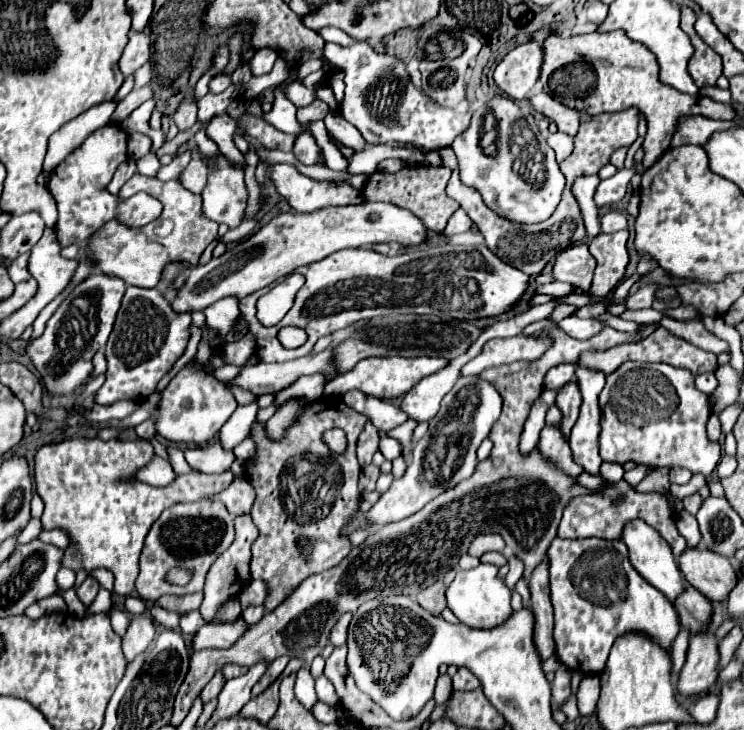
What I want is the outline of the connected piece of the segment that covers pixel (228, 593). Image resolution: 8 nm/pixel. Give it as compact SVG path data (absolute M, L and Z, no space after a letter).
M238 515L234 519L234 527L236 527L236 537L234 537L234 543L212 563L208 575L206 575L206 585L204 585L204 601L200 605L200 615L204 617L204 621L212 621L218 613L218 609L226 603L226 599L232 599L236 597L236 587L238 591L240 589L246 589L252 581L250 577L250 545L256 541L258 537L258 529L256 525L252 523L252 517L250 515Z

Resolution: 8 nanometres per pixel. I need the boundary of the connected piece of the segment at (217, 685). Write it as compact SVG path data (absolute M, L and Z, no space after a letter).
M216 673L214 679L212 679L212 681L202 689L202 693L200 693L202 703L208 703L210 699L218 697L218 693L222 691L222 685L224 685L224 675L222 675L222 673Z

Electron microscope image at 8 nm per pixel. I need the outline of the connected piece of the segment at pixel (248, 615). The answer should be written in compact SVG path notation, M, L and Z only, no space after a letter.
M258 605L258 607L248 607L248 609L244 609L242 611L242 617L244 617L244 621L248 623L248 625L256 625L262 617L264 617L264 607L262 605Z

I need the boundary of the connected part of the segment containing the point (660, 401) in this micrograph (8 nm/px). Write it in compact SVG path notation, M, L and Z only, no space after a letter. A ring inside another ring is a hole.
M622 363L614 373L606 375L606 385L600 393L602 419L600 419L600 457L608 463L624 465L626 461L634 461L638 465L646 465L652 469L658 467L684 467L690 473L702 473L708 477L720 457L722 449L718 443L708 441L706 437L706 421L710 417L708 395L694 387L694 375L688 369L670 367L666 363ZM612 395L624 395L616 399L634 401L636 419L648 419L648 425L636 427L632 423L620 421L618 415L628 415L628 409L620 413L618 407L612 405Z

